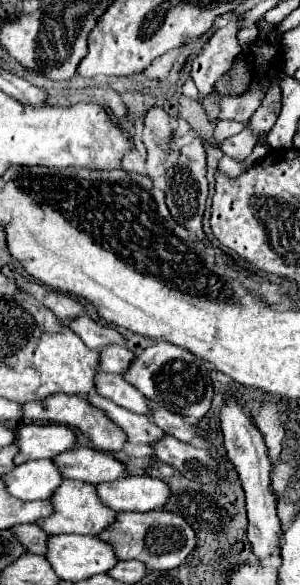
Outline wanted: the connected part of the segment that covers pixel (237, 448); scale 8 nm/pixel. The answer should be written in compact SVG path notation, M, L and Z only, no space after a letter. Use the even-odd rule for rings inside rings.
M232 395L226 397L224 407L220 409L220 425L224 433L224 447L228 449L228 459L234 463L242 487L246 491L246 509L248 509L248 539L252 543L252 553L262 561L270 555L280 555L280 537L282 523L276 513L276 495L272 491L272 471L274 463L268 455L268 447L264 443L264 435L254 425L252 417L244 413L242 405L236 403Z

